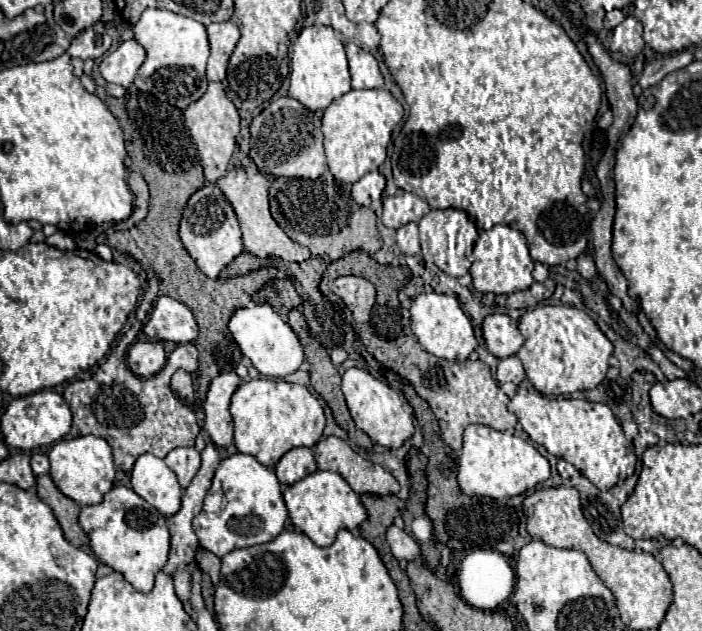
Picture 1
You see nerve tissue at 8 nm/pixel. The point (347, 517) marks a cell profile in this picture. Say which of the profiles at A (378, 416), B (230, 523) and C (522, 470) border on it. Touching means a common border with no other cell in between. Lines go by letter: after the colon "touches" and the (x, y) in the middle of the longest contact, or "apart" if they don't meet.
A: apart
B: touches (285, 504)
C: apart

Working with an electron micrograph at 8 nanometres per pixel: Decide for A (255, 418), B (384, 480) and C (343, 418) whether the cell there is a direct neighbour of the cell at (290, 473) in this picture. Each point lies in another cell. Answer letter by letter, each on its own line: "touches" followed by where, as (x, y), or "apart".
A: touches (289, 450)
B: touches (314, 458)
C: apart

